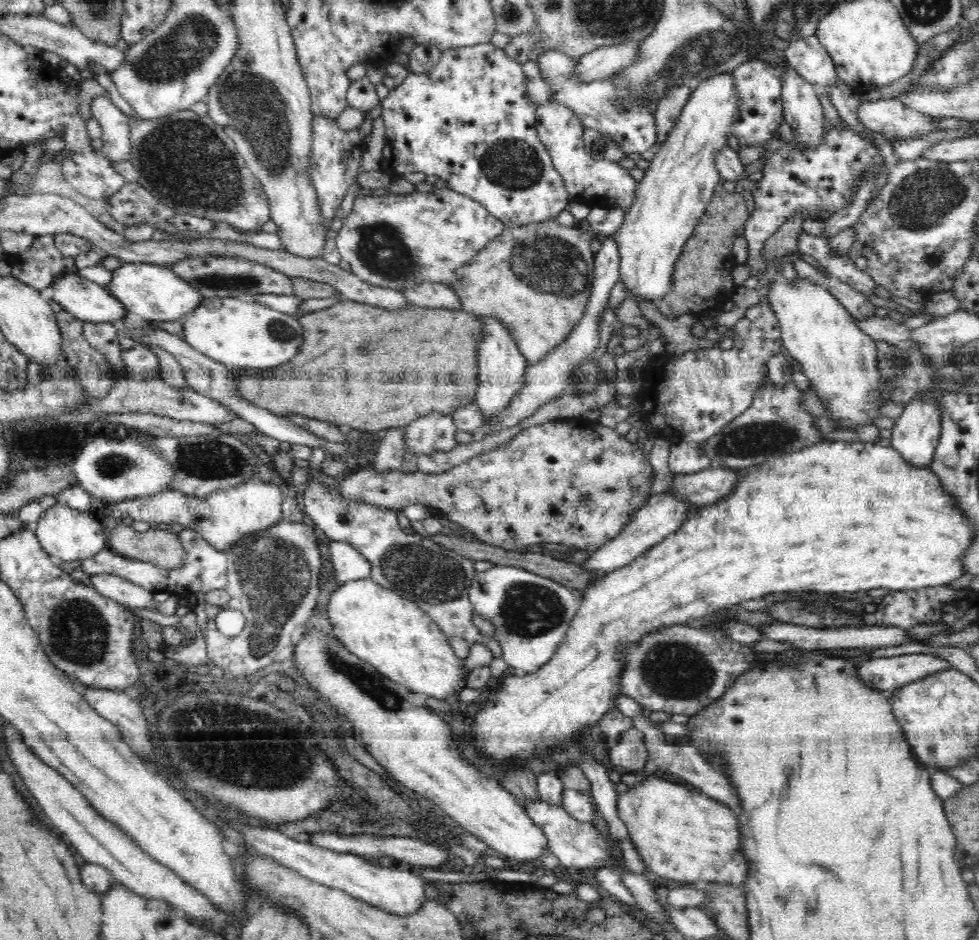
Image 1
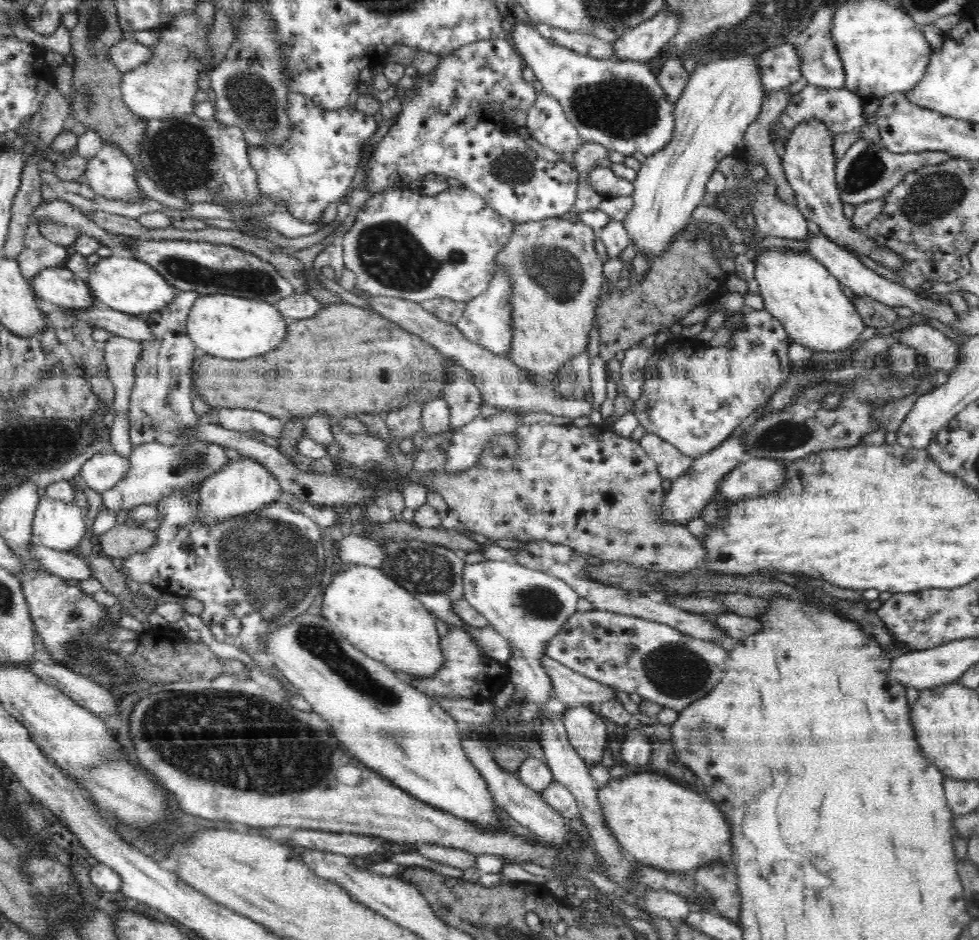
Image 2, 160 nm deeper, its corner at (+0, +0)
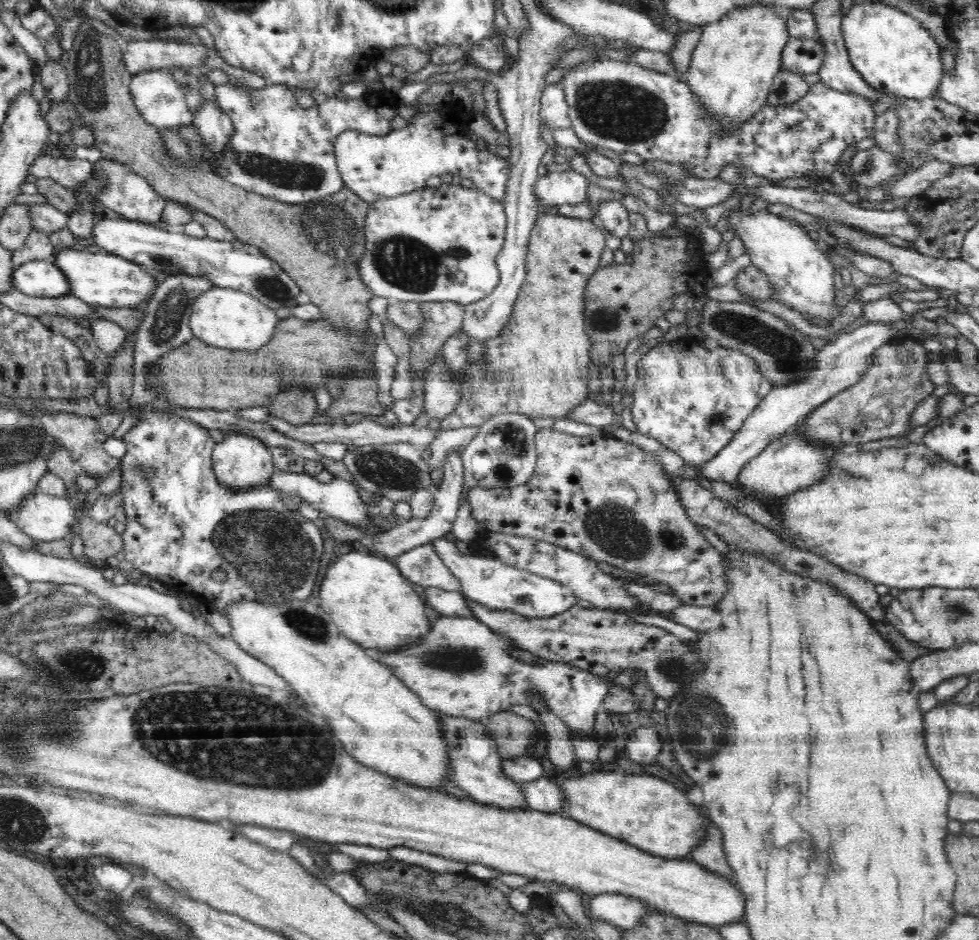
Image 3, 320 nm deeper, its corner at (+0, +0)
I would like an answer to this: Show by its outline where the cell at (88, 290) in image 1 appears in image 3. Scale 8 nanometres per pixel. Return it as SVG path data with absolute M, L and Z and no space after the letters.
M53 255L31 260L14 270L14 288L27 296L58 297L70 294L65 274L54 264Z

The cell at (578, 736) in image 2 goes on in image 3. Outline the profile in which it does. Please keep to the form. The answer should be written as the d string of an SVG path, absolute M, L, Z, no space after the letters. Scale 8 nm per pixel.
M440 615L432 623L432 630L419 644L398 653L375 652L373 656L378 662L386 664L402 683L420 697L426 707L445 716L464 717L483 722L495 713L510 711L512 706L530 707L532 692L539 692L539 696L544 699L544 705L569 726L574 736L586 738L586 734L593 732L602 702L610 690L607 682L594 674L574 669L562 662L544 659L537 665L520 662L508 654L510 646L514 646L510 638L494 632L476 617Z

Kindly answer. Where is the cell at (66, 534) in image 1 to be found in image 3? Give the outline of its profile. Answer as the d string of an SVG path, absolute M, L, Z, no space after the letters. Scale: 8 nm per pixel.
M40 491L34 492L34 494L14 512L12 520L28 534L28 536L31 536L35 540L46 542L65 538L69 530L78 524L75 505L72 504L68 496L52 496L51 494L44 494Z

